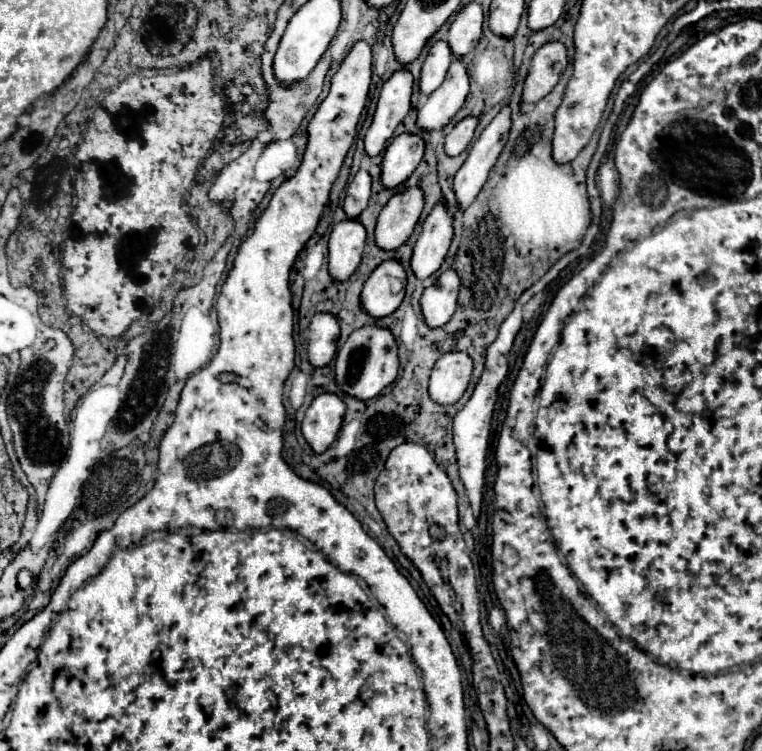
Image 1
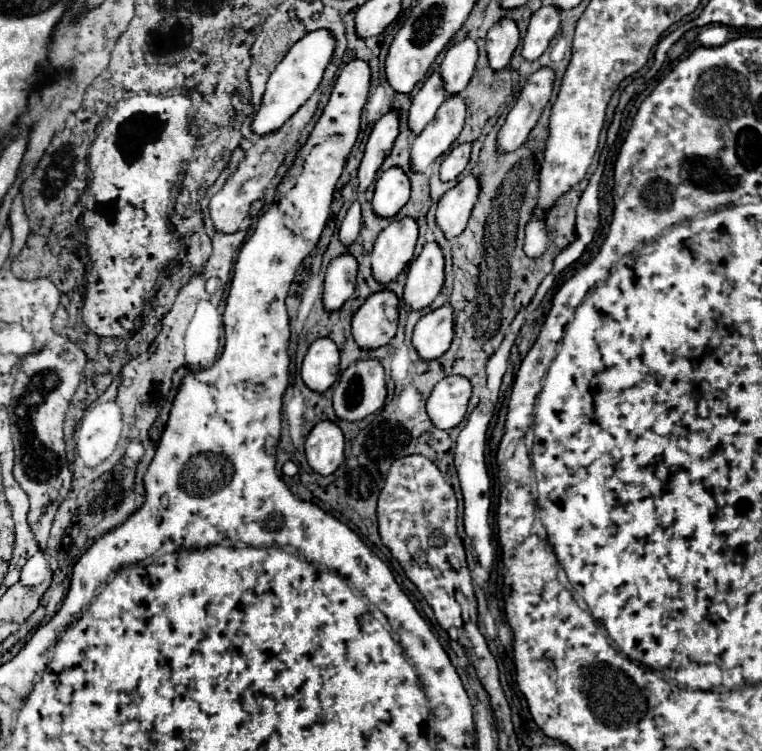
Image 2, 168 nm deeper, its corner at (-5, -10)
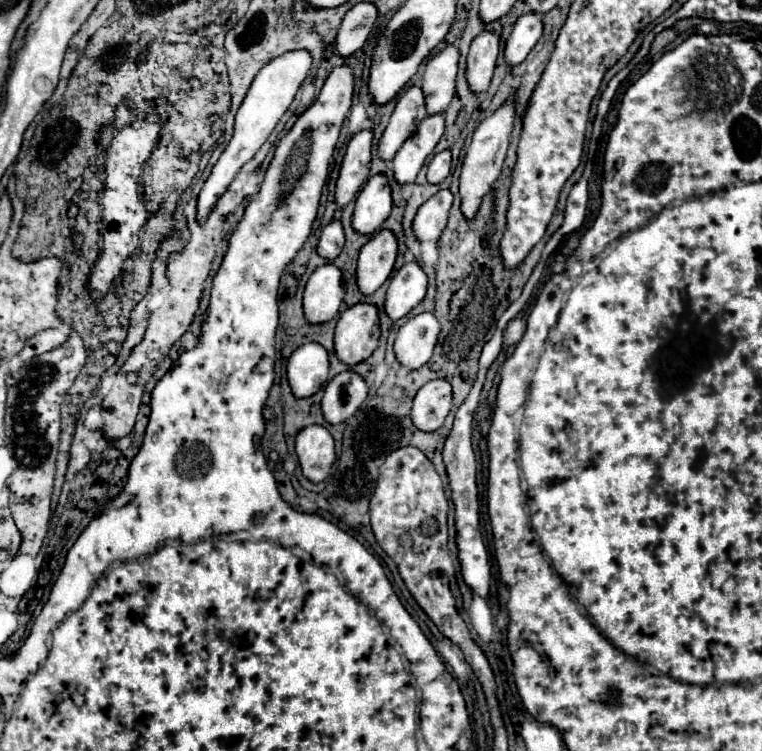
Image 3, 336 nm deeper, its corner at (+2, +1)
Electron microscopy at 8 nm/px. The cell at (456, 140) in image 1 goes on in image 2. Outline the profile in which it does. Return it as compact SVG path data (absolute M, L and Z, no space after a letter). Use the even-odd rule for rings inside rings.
M458 144L456 148L452 148L440 166L440 178L442 180L458 178L458 174L466 168L470 160L470 150L472 150L472 144Z

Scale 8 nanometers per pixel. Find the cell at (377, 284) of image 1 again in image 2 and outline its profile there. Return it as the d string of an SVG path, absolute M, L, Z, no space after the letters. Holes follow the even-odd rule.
M384 288L372 294L352 318L352 334L360 348L378 348L388 344L398 326L398 296Z

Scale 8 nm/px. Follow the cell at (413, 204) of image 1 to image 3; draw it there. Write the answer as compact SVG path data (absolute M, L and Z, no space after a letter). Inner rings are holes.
M377 231L373 239L361 247L357 259L357 285L363 295L375 293L391 275L397 257L397 239L391 231Z

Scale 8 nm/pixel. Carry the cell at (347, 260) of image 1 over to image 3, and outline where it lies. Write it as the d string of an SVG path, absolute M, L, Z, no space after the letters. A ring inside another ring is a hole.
M327 263L317 267L303 291L303 313L311 325L321 325L339 313L341 301L345 297L341 271Z

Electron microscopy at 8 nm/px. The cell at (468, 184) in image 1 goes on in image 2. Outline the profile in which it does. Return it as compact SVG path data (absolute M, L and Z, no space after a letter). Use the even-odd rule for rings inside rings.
M468 174L458 182L458 186L448 190L440 198L436 220L448 240L458 236L466 228L470 214L478 202L478 194L480 194L478 180L480 178L476 174Z

